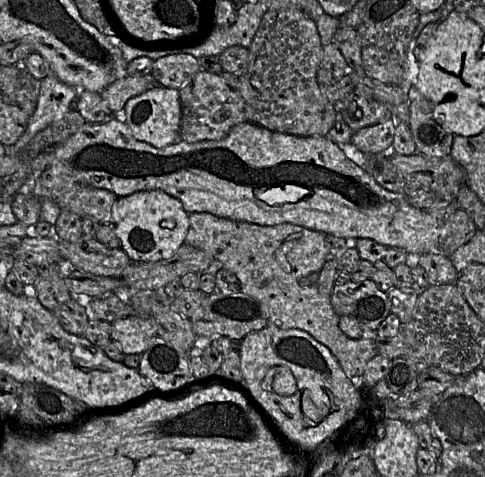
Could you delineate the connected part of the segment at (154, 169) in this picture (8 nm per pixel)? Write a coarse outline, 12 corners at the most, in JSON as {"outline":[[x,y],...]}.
{"outline":[[112,118],[47,169],[188,214],[442,252],[326,136],[246,121],[156,148]]}

